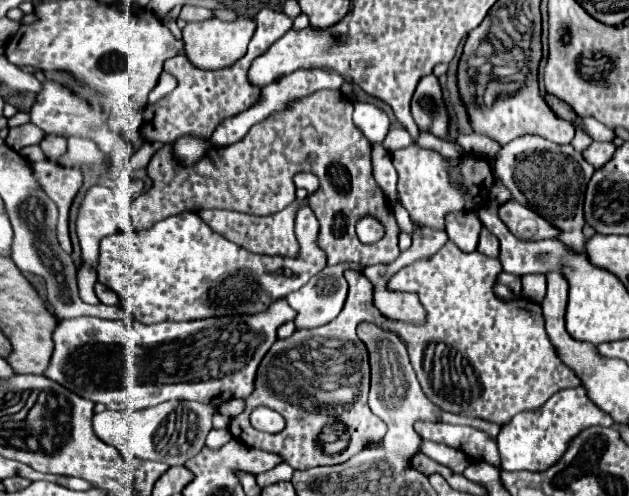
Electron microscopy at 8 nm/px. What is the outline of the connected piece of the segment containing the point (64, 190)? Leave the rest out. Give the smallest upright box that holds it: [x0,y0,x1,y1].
[34,160,82,252]

